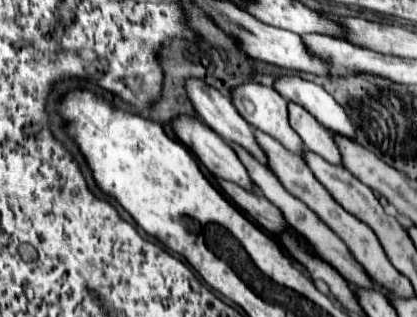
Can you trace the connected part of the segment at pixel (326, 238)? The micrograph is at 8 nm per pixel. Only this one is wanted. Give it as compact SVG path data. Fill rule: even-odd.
M231 144L233 146L233 150L237 152L237 156L241 158L241 162L243 162L243 166L247 168L247 172L249 172L249 176L251 176L251 180L257 184L257 188L259 188L259 192L271 202L271 204L275 204L279 210L281 210L281 214L285 216L285 220L287 220L287 224L293 228L293 230L297 230L297 232L301 232L301 236L303 238L307 238L309 242L311 242L311 246L315 248L315 252L317 252L317 256L319 258L323 258L325 262L329 262L345 280L349 280L349 282L353 282L355 286L359 286L359 288L371 288L371 282L369 282L369 276L367 276L367 272L365 272L365 268L351 256L351 252L349 252L349 248L343 244L343 240L341 238L337 238L337 234L325 224L325 222L321 222L319 220L319 216L313 212L313 210L309 210L305 204L301 204L301 200L297 200L295 196L291 196L285 188L283 188L283 184L277 180L277 176L273 176L273 172L271 172L271 168L267 168L267 166L263 166L263 164L259 164L247 150L243 150L241 146L237 146L237 144Z

